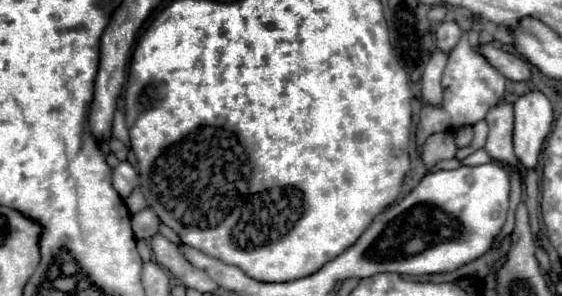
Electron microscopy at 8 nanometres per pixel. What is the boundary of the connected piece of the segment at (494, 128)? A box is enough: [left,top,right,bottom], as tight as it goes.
[486,103,518,169]

